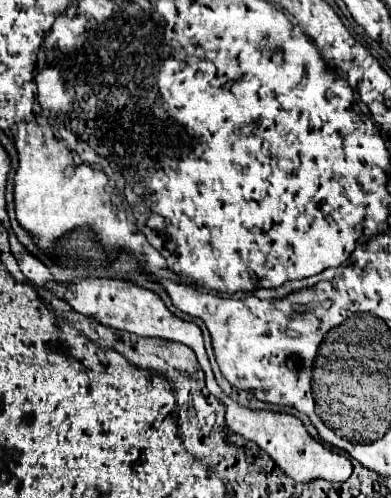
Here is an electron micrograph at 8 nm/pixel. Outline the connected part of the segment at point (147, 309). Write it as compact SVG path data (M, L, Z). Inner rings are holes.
M84 278L84 280L76 282L74 292L70 288L64 290L64 292L52 290L52 288L48 288L48 290L54 292L54 296L58 296L60 300L68 302L72 306L72 310L76 310L76 312L80 312L80 314L84 314L88 318L94 318L96 322L100 322L100 324L104 324L108 328L126 330L126 332L132 332L132 334L138 334L138 336L164 338L164 340L186 344L188 348L194 350L194 354L198 358L198 364L202 366L202 370L206 374L206 386L208 386L208 390L216 398L224 398L224 392L220 390L220 386L214 380L214 374L212 374L212 368L210 368L210 362L208 362L208 356L206 356L206 350L204 350L202 330L194 322L186 322L182 318L176 318L164 306L164 302L160 300L158 294L154 294L150 290L144 290L140 286L134 286L130 282L112 280L112 278Z

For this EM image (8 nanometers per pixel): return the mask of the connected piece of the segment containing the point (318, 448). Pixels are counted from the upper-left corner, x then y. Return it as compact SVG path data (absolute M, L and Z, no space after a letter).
M220 400L226 406L226 424L232 432L244 436L246 440L256 442L264 452L272 456L272 460L280 466L280 470L296 482L312 482L312 480L330 480L330 482L344 482L352 474L352 462L340 452L324 448L316 442L304 424L290 414L280 412L266 412L266 410L248 410L234 400Z

